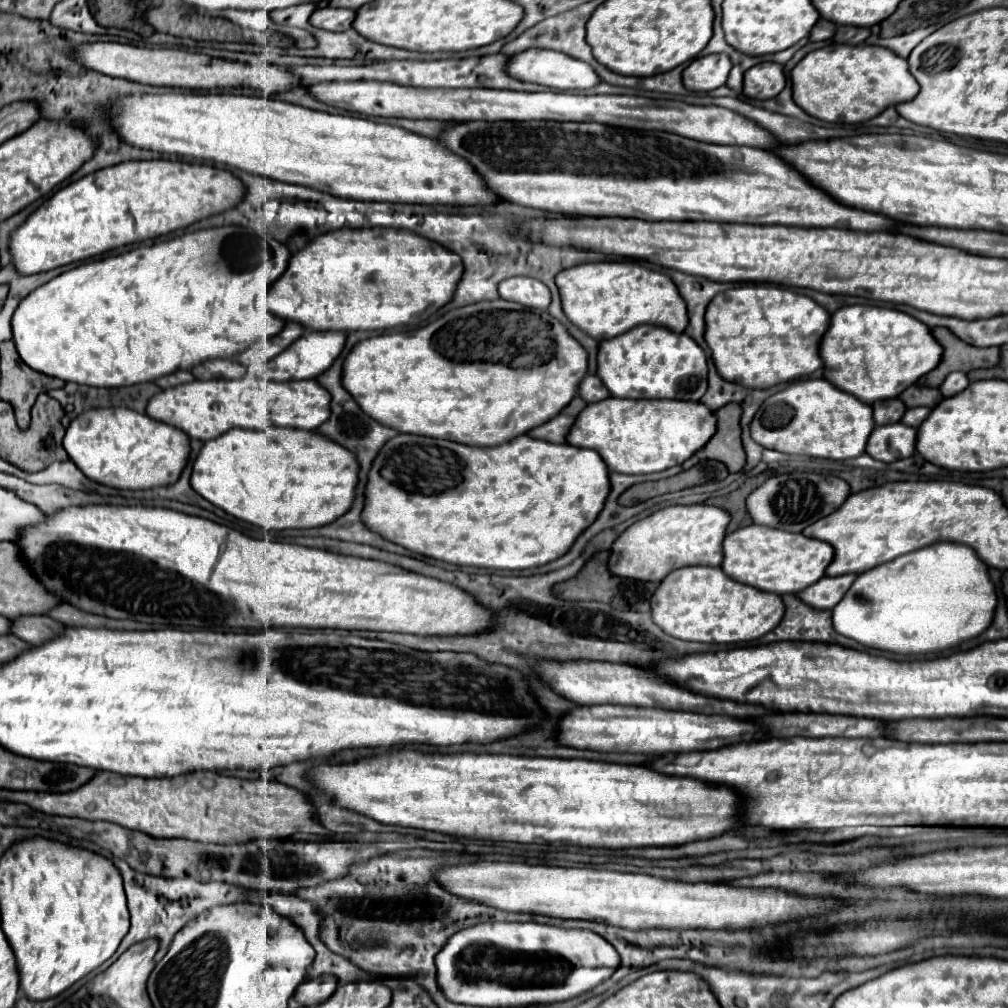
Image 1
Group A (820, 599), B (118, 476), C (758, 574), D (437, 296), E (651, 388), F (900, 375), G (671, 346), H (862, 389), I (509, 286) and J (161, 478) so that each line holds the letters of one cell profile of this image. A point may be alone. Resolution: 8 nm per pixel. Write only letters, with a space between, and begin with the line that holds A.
A
B J
C
D
E G
F H
I

